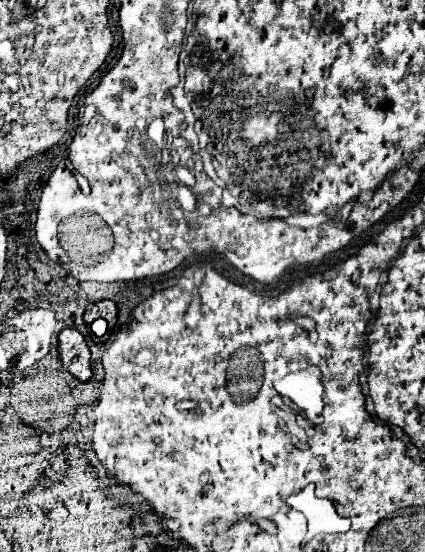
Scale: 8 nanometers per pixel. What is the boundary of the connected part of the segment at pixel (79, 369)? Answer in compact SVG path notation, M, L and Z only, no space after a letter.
M73 326L61 330L59 334L59 360L63 364L65 370L69 370L75 378L79 380L89 380L91 378L91 364L89 364L89 348L85 338L81 336L81 332Z

